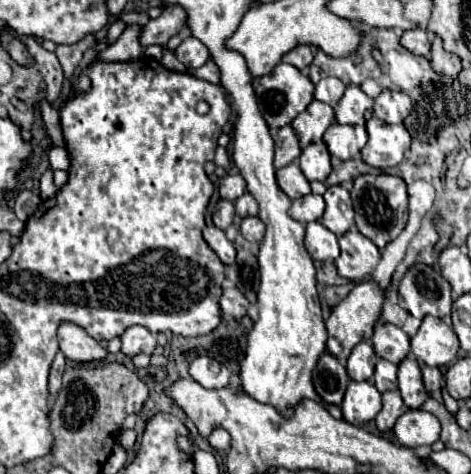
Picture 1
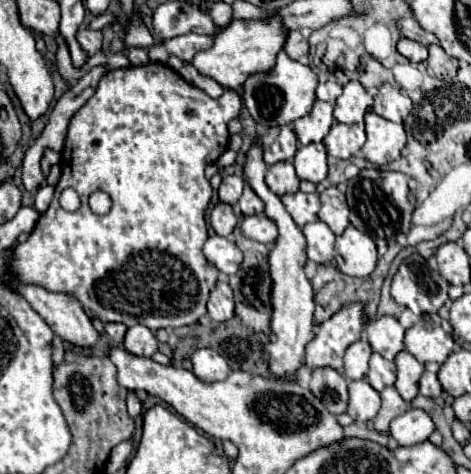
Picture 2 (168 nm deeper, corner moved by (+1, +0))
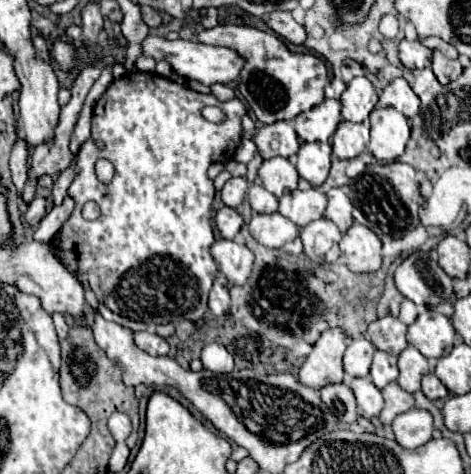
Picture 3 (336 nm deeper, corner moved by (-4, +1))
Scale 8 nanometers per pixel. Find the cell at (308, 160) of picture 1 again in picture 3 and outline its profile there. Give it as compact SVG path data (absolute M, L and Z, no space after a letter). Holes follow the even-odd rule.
M331 137L327 142L300 140L302 144L298 151L296 169L302 179L306 179L310 185L314 185L320 191L320 187L326 181L328 171L330 171Z

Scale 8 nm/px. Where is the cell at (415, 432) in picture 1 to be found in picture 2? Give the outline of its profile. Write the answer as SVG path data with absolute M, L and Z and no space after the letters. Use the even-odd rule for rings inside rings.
M411 408L405 414L397 416L389 428L391 436L399 442L399 446L413 446L425 442L433 430L433 420L429 420L429 414L419 408Z

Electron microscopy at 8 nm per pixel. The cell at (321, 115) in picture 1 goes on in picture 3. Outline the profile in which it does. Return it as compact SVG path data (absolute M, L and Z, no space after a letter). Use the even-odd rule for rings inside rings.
M324 99L318 107L298 115L294 127L304 141L328 141L340 123L340 101Z

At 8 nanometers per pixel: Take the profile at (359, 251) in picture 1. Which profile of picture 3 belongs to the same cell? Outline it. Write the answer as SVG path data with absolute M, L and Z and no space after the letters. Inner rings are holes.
M354 223L340 241L340 249L346 257L346 265L354 273L372 273L382 265L382 243L364 225Z

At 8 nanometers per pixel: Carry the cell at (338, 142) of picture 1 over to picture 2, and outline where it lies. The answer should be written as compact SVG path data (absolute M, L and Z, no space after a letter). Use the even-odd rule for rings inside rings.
M363 116L363 124L339 124L335 122L331 126L331 132L325 136L325 148L327 148L327 154L339 158L339 160L347 160L351 156L355 156L357 152L361 150L366 141L365 124Z

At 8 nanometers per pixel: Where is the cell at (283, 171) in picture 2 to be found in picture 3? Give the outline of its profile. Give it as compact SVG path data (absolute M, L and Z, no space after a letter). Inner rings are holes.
M284 157L264 161L258 169L258 175L262 177L264 187L276 197L282 197L286 191L294 191L298 187L298 171Z

